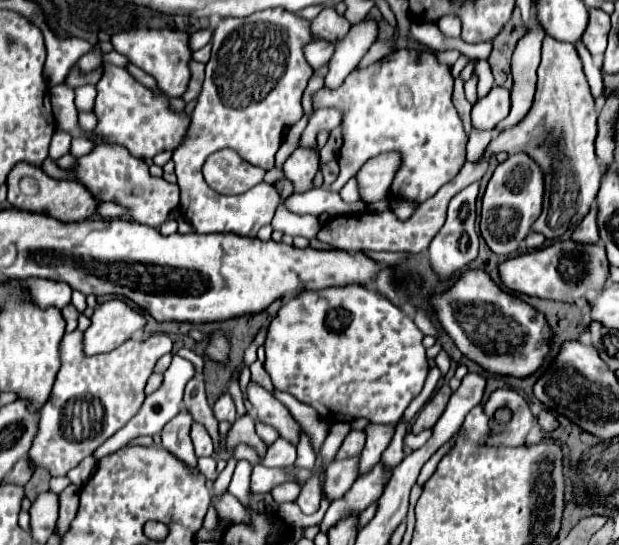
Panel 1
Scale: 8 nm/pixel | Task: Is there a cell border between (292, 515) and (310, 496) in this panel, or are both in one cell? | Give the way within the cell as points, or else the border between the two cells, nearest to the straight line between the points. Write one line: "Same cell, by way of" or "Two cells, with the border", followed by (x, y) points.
Two cells, with the border (296, 502), (296, 504), (298, 504), (298, 506), (301, 508), (304, 515), (313, 515), (320, 508), (322, 492)

